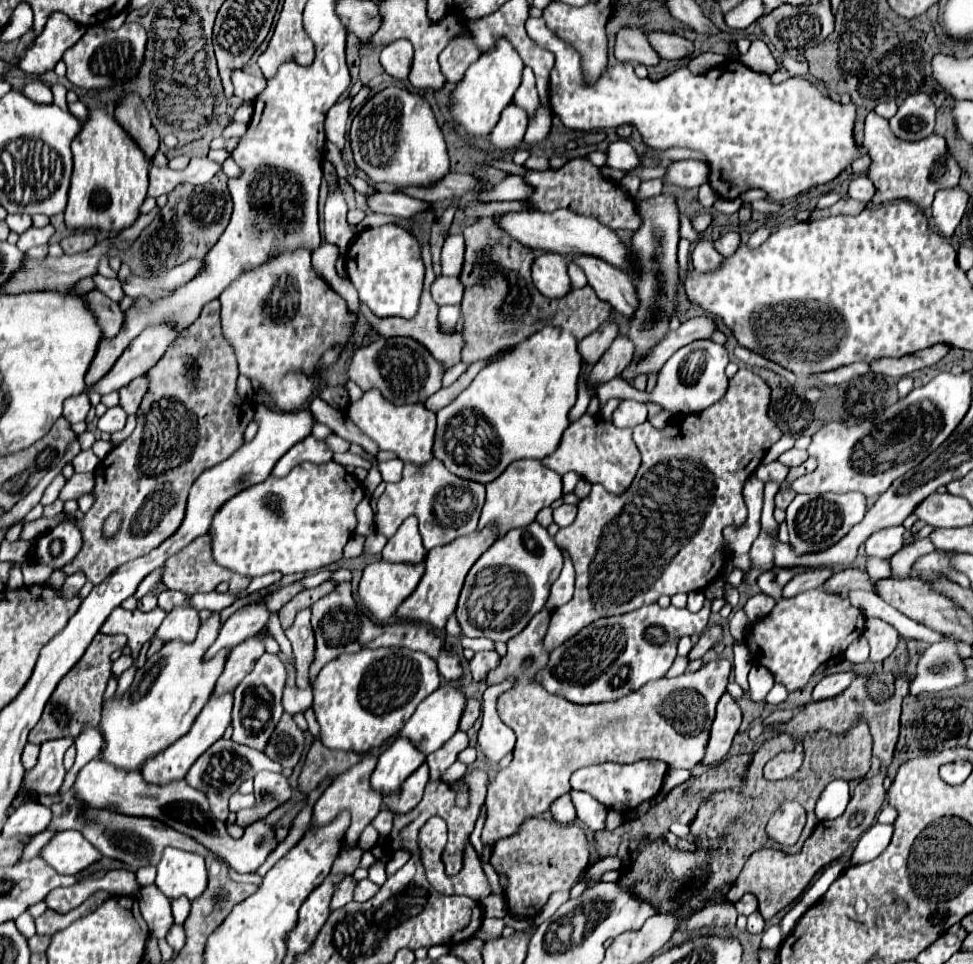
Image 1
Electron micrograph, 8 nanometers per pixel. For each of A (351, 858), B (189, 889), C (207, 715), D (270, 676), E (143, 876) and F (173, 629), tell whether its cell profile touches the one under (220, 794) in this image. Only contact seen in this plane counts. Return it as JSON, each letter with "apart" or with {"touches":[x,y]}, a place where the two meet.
{"A":"apart","B":"apart","C":{"touches":[202,754]},"D":{"touches":[246,746]},"E":"apart","F":"apart"}

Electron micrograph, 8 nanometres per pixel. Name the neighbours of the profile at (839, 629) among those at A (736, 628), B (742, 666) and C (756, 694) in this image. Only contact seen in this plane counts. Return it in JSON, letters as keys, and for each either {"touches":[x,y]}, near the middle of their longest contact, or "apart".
{"A":{"touches":[746,632]},"B":{"touches":[748,652]},"C":{"touches":[767,669]}}

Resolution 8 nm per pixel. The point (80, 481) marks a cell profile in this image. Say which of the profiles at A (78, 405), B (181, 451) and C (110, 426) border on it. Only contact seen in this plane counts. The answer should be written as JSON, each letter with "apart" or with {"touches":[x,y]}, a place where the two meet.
{"A":"apart","B":{"touches":[94,482]},"C":"apart"}

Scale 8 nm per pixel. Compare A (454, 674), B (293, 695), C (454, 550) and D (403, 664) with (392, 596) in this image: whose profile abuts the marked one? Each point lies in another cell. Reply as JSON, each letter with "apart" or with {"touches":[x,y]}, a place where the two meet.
{"A":{"touches":[367,613]},"B":"apart","C":{"touches":[413,590]},"D":"apart"}

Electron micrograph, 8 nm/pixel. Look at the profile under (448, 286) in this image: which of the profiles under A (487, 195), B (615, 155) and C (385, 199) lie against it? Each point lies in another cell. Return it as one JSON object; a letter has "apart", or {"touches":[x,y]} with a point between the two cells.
{"A":"apart","B":"apart","C":"apart"}

